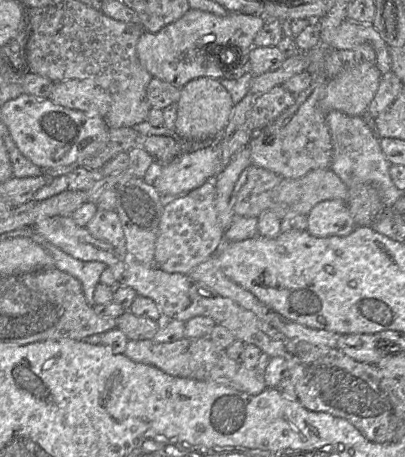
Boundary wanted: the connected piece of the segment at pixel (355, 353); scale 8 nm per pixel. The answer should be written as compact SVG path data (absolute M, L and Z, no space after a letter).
M341 334L336 348L350 358L370 365L376 365L384 357L376 344L375 334Z

